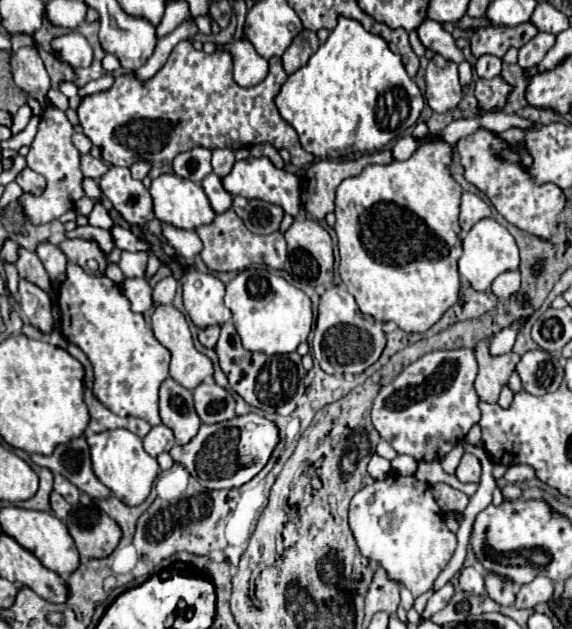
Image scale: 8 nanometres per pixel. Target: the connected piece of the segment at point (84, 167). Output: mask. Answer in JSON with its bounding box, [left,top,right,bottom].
[81,153,109,181]

